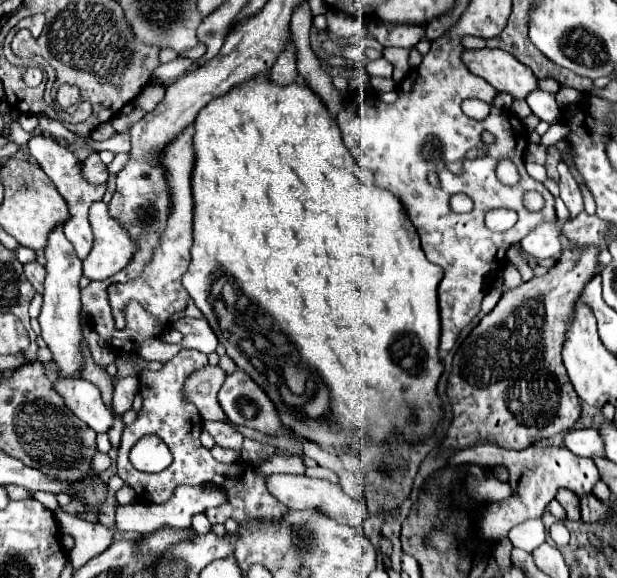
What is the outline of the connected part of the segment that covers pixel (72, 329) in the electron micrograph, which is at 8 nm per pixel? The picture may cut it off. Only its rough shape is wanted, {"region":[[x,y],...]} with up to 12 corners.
{"region":[[63,225],[45,247],[39,325],[59,377],[77,379],[81,259]]}

